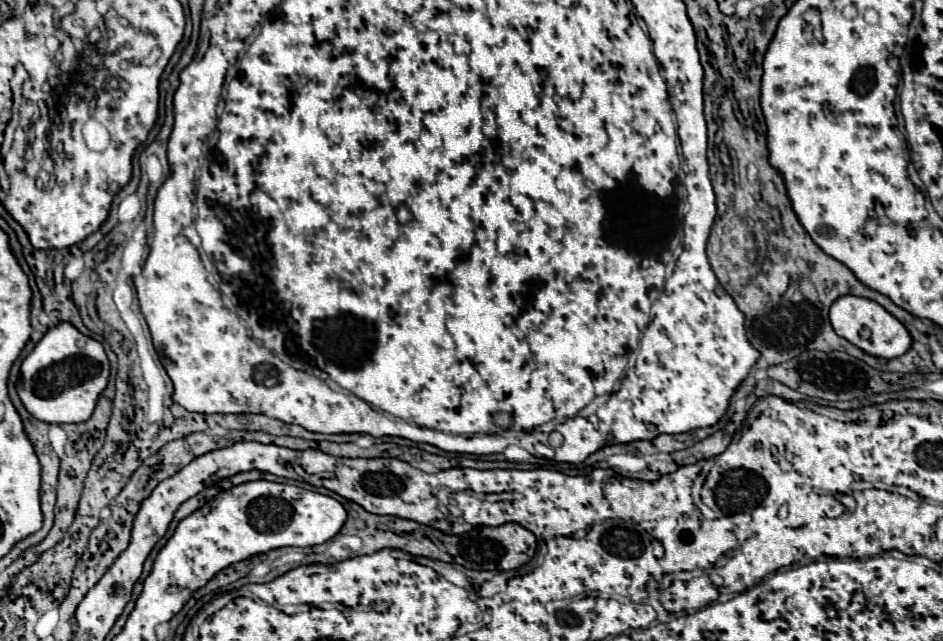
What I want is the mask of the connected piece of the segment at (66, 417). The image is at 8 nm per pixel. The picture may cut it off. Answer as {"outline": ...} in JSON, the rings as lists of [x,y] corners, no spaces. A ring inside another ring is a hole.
{"outline":[[[63,321],[47,329],[35,349],[23,359],[17,391],[33,417],[59,425],[81,423],[93,415],[97,399],[109,383],[109,369],[111,365],[103,345]]]}

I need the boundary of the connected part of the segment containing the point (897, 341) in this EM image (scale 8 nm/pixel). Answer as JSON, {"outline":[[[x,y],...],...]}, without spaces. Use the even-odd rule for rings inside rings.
{"outline":[[[847,295],[837,299],[829,309],[829,319],[839,337],[847,339],[849,343],[853,343],[855,347],[863,349],[867,355],[873,355],[873,357],[893,359],[903,355],[911,345],[911,335],[903,327],[903,323],[897,321],[891,313],[887,313],[879,303],[863,297]]]}

